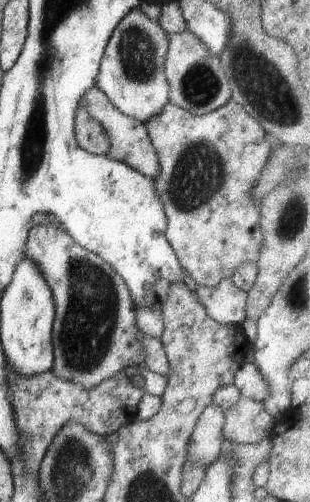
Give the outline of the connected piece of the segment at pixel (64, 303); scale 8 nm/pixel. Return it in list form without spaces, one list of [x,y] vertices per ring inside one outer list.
[[[57,224],[31,226],[25,247],[25,257],[37,264],[53,294],[54,366],[51,370],[58,378],[91,389],[126,367],[143,364],[146,353],[136,324],[137,307],[127,286],[109,264],[84,250]]]

